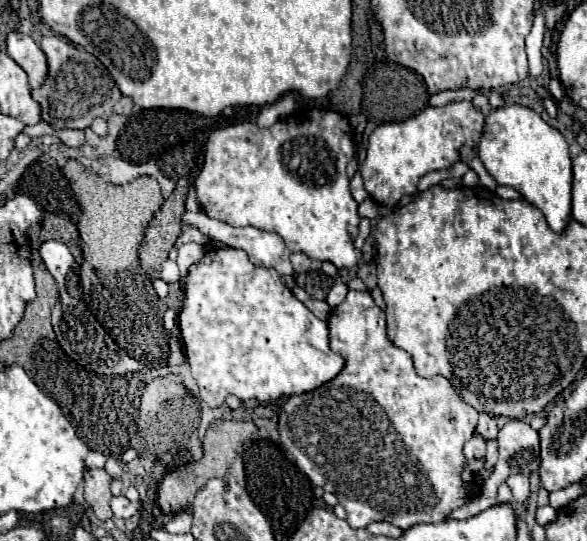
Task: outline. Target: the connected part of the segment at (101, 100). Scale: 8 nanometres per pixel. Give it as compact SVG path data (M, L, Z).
M50 35L40 43L48 57L50 73L46 83L32 91L34 99L42 105L42 117L56 129L88 129L92 119L108 119L112 115L114 103L122 97L108 69L86 49L70 43L66 37Z

